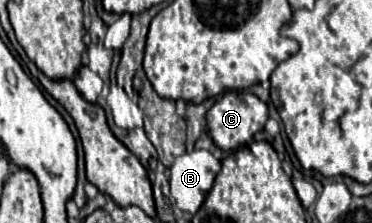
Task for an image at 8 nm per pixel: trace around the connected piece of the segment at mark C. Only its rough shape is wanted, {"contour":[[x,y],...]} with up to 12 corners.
{"contour":[[226,91],[206,113],[222,151],[248,145],[268,119],[248,91]]}

